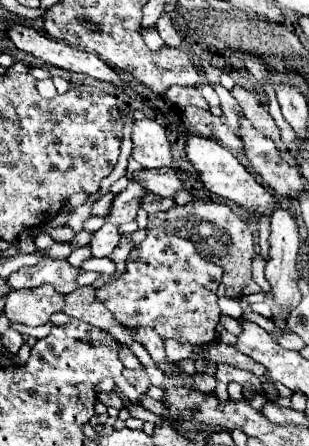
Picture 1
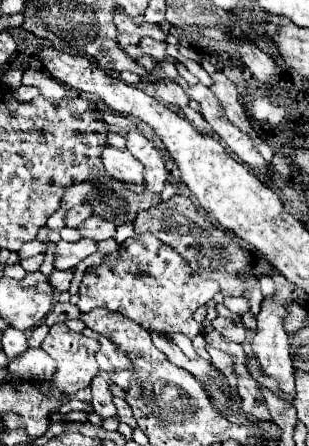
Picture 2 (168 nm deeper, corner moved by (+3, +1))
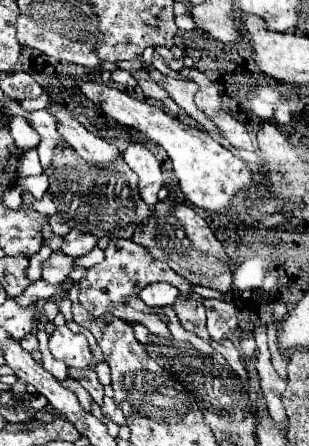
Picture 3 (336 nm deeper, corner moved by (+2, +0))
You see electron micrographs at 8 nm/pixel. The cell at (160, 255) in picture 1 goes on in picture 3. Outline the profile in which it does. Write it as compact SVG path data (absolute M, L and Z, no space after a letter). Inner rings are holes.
M114 238L110 242L110 246L104 250L106 258L102 264L96 264L88 270L86 278L82 278L78 282L80 288L80 304L94 316L98 314L106 314L112 308L118 308L124 304L124 298L130 296L138 296L142 288L154 284L154 282L168 282L174 288L178 288L178 300L188 300L192 294L192 284L178 276L166 262L156 260L150 252L146 252L146 248L142 248L142 244L132 242L130 238Z

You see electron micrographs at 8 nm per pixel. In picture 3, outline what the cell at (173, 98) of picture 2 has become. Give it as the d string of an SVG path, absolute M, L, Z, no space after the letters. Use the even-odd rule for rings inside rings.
M138 70L138 72L132 72L132 74L138 78L138 86L144 90L146 98L158 100L158 102L164 102L166 98L170 98L170 94L168 94L162 86L158 86L158 84L150 78L150 74L148 74L146 70Z

